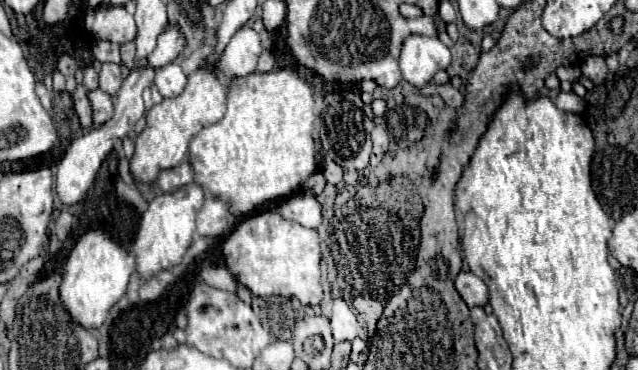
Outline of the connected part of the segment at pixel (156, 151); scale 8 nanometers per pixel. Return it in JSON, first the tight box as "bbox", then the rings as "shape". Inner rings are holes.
{"bbox":[131,68,225,184],"shape":[[[197,68],[189,74],[189,82],[181,96],[165,98],[161,104],[153,106],[147,116],[147,126],[135,140],[135,152],[131,156],[131,176],[141,184],[155,184],[161,170],[179,166],[187,158],[189,140],[205,126],[219,122],[225,114],[225,84],[211,72]]]}

